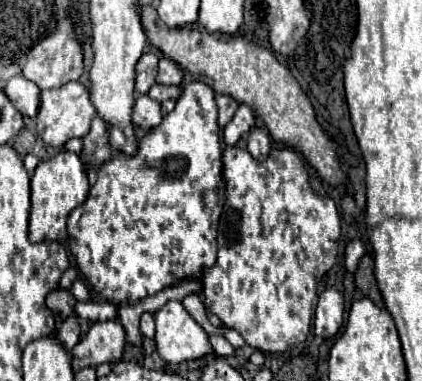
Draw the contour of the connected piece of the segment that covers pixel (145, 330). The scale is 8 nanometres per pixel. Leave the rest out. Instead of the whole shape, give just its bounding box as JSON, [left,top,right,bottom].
[140,313,154,337]

